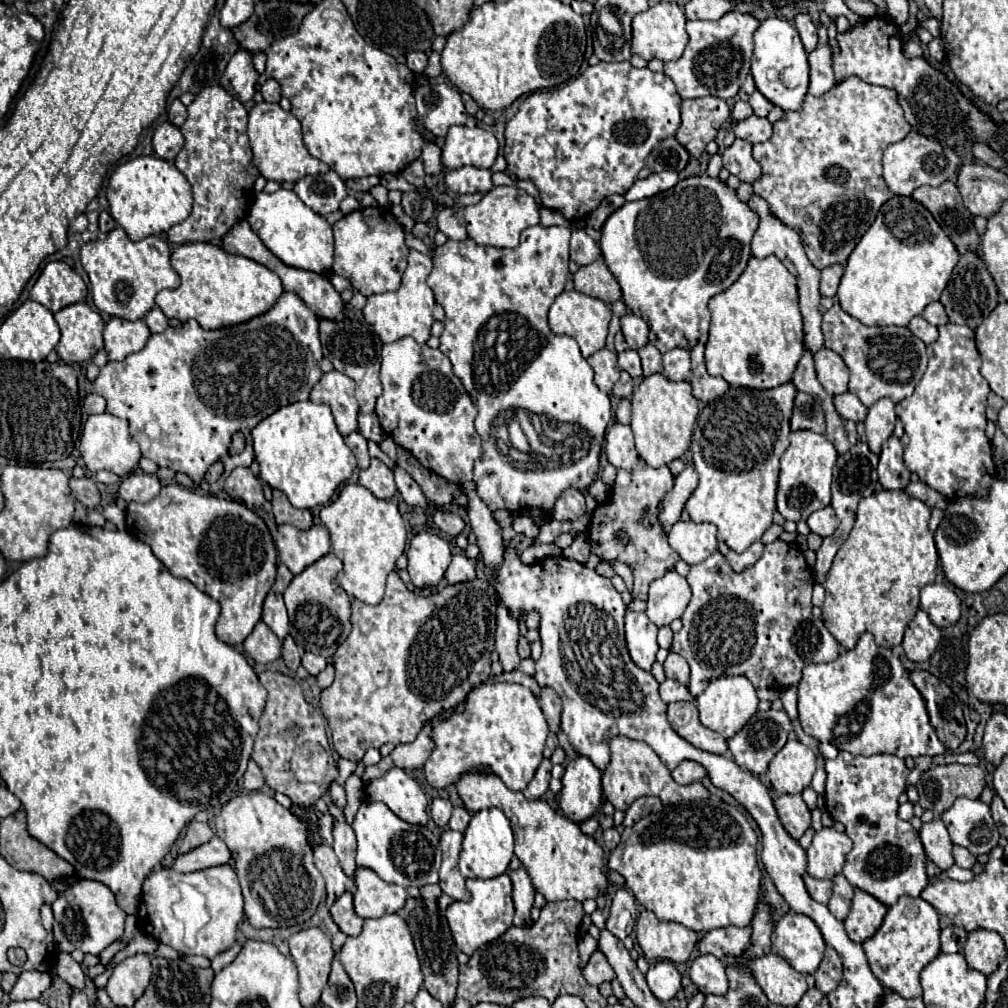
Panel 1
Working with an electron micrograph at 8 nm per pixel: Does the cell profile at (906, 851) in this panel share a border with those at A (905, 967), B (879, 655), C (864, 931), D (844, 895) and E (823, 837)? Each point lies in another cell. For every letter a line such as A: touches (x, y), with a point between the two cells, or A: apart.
A: touches (904, 895)
B: touches (871, 755)
C: touches (871, 895)
D: touches (847, 879)
E: touches (849, 850)

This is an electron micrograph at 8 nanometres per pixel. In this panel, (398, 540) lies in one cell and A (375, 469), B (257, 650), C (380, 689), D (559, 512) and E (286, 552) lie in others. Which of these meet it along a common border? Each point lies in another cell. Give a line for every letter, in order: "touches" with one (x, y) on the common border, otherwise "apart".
A: touches (373, 493)
B: apart
C: touches (381, 598)
D: apart
E: touches (329, 534)

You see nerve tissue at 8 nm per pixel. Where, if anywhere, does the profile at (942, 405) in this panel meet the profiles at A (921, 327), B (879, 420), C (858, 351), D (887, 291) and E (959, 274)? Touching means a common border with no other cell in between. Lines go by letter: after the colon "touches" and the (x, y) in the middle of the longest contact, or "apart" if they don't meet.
A: touches (937, 336)
B: touches (894, 411)
C: touches (920, 379)
D: apart
E: touches (962, 324)

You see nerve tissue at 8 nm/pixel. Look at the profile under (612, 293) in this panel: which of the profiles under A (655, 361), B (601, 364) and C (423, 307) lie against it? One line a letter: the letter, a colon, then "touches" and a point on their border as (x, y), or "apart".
A: apart
B: apart
C: apart

